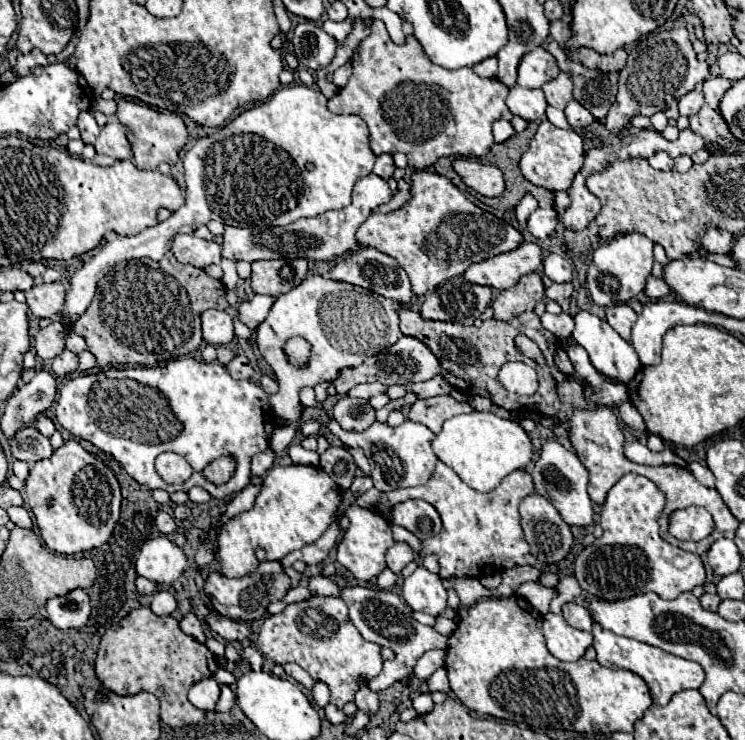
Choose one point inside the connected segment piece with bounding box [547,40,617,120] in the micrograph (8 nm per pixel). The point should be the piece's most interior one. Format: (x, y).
(594, 89)

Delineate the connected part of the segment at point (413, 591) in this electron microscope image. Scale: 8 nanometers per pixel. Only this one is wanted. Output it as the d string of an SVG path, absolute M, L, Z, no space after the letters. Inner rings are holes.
M419 566L403 584L403 598L413 610L439 616L447 606L447 590L441 584L441 578L427 568Z

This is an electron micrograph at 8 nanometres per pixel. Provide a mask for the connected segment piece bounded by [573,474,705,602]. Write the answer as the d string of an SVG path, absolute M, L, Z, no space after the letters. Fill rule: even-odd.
M637 474L623 476L609 490L605 504L601 506L601 516L599 516L599 522L603 526L603 536L597 538L591 546L585 546L573 560L575 578L581 584L585 594L615 602L615 600L631 598L635 594L655 592L665 600L673 600L679 594L705 584L705 568L703 568L701 556L681 550L677 546L671 546L659 536L657 516L661 516L663 508L665 508L665 494L661 494L661 490L657 490L657 486L653 482L649 482L647 478L641 478Z

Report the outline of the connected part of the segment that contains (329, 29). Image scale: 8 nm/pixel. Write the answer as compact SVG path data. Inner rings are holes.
M325 20L323 24L321 24L321 28L329 34L329 36L333 36L335 40L345 40L347 36L349 36L349 32L351 32L351 26L353 22L351 20L343 20L343 22L333 22L333 20Z

